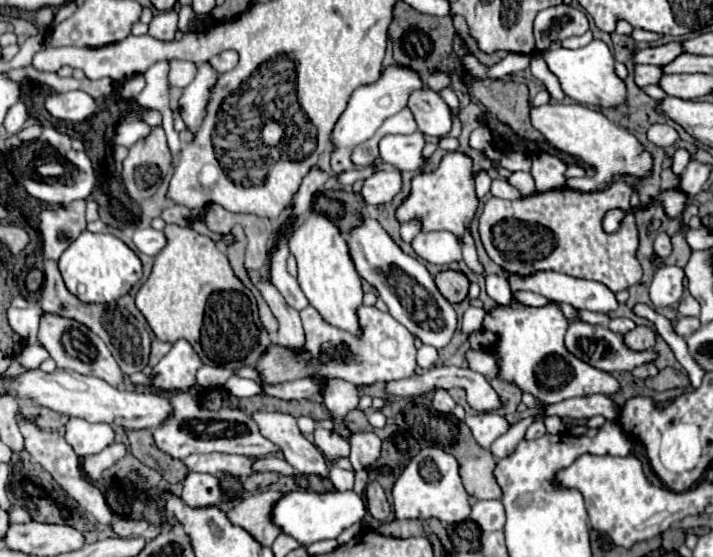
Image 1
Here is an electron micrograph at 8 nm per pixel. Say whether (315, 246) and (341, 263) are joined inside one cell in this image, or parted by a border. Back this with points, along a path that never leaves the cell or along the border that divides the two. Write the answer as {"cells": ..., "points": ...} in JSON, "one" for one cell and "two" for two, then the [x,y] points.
{"cells":"one","points":[[330,251]]}

